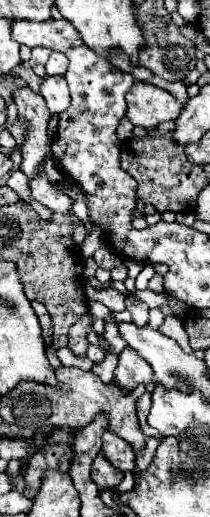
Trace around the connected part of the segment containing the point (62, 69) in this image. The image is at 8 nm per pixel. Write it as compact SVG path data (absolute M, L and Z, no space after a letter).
M52 52L50 54L50 60L46 62L46 74L54 76L54 74L66 74L66 68L68 68L68 60L64 56L64 52Z

